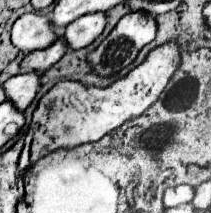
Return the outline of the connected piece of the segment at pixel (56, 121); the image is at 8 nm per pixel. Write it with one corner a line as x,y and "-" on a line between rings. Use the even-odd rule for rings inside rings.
176,42
154,48
140,66
136,66
128,76
112,82
108,88
84,88
80,82
58,82
40,98
30,127
24,132
24,136
29,130
32,132
31,163
36,163
44,154
58,148
74,148
86,142
96,142
124,122
144,114
144,110
158,100
168,80
176,72
180,62
178,52
180,46

